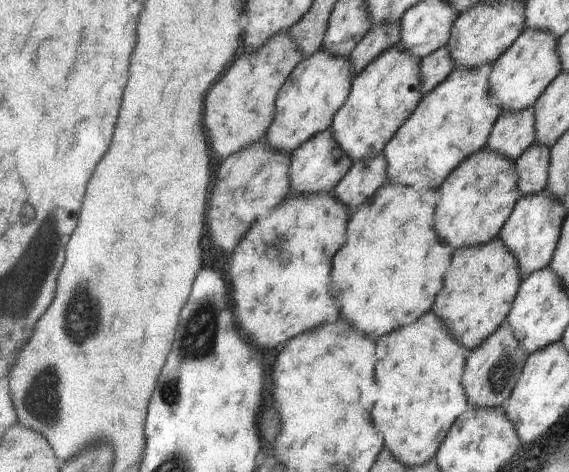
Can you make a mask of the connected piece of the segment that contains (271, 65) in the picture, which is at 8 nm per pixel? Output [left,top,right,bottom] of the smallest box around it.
[204,31,302,162]

